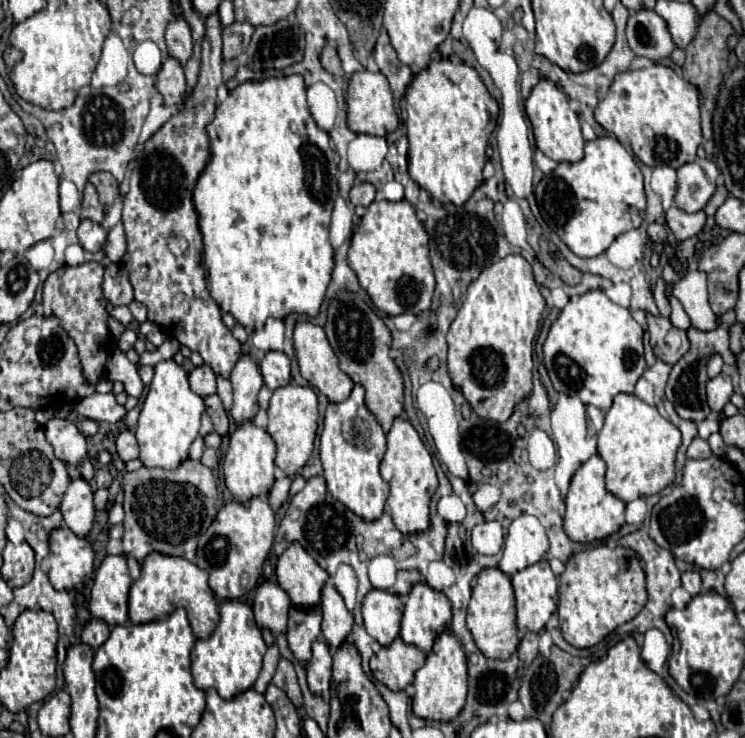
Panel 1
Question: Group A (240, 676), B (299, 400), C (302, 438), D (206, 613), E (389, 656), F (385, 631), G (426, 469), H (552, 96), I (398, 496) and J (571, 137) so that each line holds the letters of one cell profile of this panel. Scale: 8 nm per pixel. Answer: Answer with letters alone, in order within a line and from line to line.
A
B C
D
E
F
G I
H J

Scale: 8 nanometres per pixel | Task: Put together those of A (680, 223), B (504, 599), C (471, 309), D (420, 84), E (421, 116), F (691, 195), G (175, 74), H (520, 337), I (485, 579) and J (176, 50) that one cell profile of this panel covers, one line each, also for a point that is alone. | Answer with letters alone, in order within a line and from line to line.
A
B I
C H
D E
F
G
J

